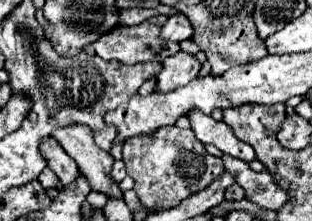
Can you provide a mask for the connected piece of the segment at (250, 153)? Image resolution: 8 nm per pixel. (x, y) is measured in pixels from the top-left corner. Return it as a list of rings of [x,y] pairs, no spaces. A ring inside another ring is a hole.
[[[199,111],[191,113],[189,121],[191,121],[191,129],[195,131],[195,137],[201,143],[205,143],[205,145],[211,143],[217,149],[221,149],[225,155],[237,157],[247,163],[255,159],[255,151],[251,149],[251,145],[239,141],[233,135],[233,129],[229,125],[225,125],[223,121],[215,121],[213,117],[207,117],[205,113],[199,113]]]

